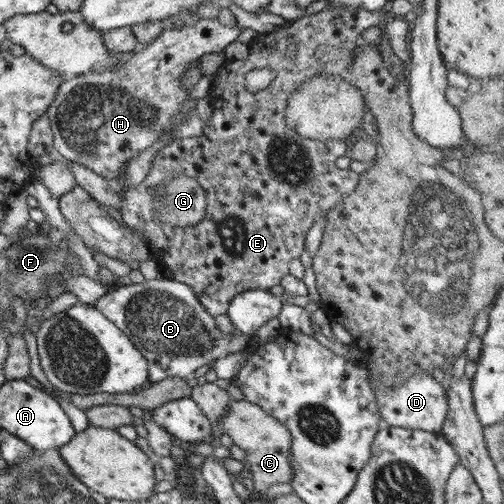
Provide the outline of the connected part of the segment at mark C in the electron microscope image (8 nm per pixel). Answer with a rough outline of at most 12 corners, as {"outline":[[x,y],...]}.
{"outline":[[232,401],[218,423],[245,453],[261,495],[291,480],[291,434],[259,406]]}

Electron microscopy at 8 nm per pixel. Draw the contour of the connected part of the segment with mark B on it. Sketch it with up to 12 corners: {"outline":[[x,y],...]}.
{"outline":[[189,285],[113,287],[94,307],[147,362],[191,378],[250,336],[221,331]]}

